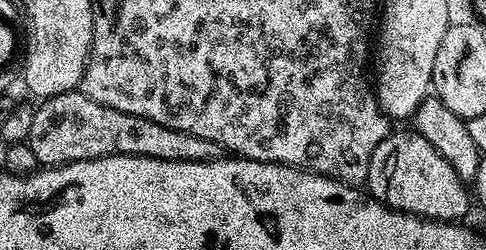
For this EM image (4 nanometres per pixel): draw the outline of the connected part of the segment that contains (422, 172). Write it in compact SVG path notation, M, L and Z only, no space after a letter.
M412 128L400 130L397 134L396 131L389 132L380 141L378 148L374 148L374 156L370 156L367 193L391 210L400 210L403 214L417 214L419 218L431 218L433 222L459 223L468 214L468 198L470 202L469 187L467 190L464 186L467 185L460 179L458 172L454 172L454 168L450 168L450 164L446 164L446 160L438 156L434 144L430 144L430 140L426 140Z

